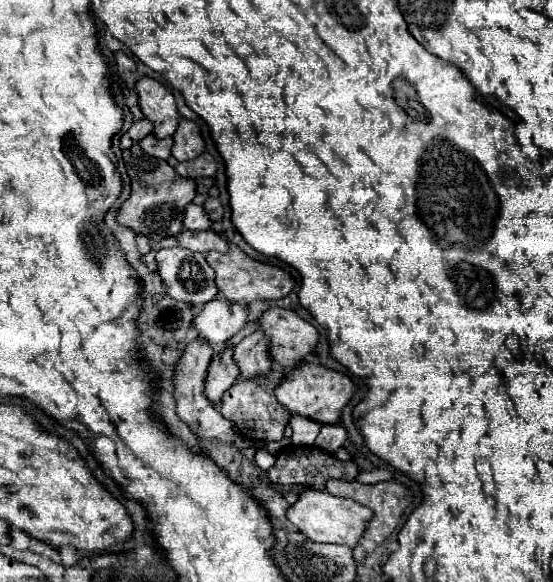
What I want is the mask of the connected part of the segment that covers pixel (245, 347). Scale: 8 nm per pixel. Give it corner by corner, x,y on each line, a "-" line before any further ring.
252,332
234,348
234,360
240,368
238,380
254,380
262,374
268,374
272,360
266,356
266,338
262,332

